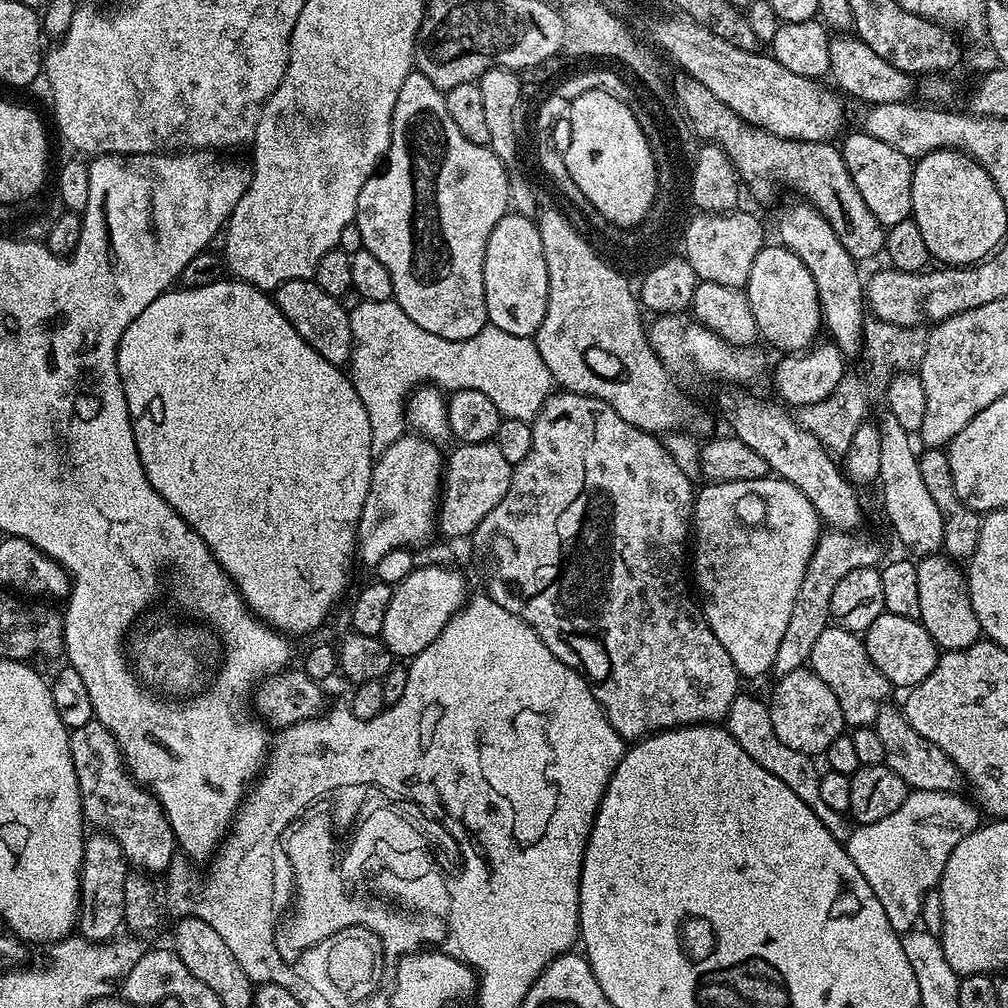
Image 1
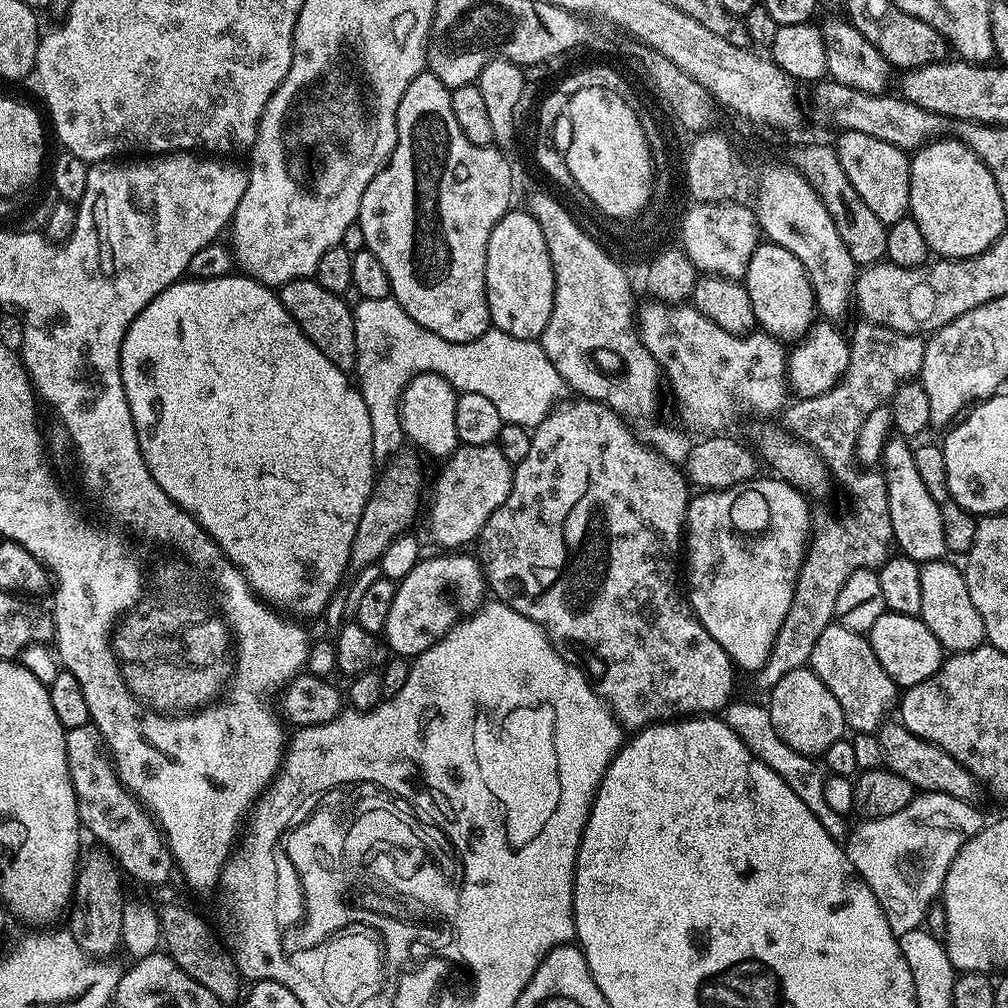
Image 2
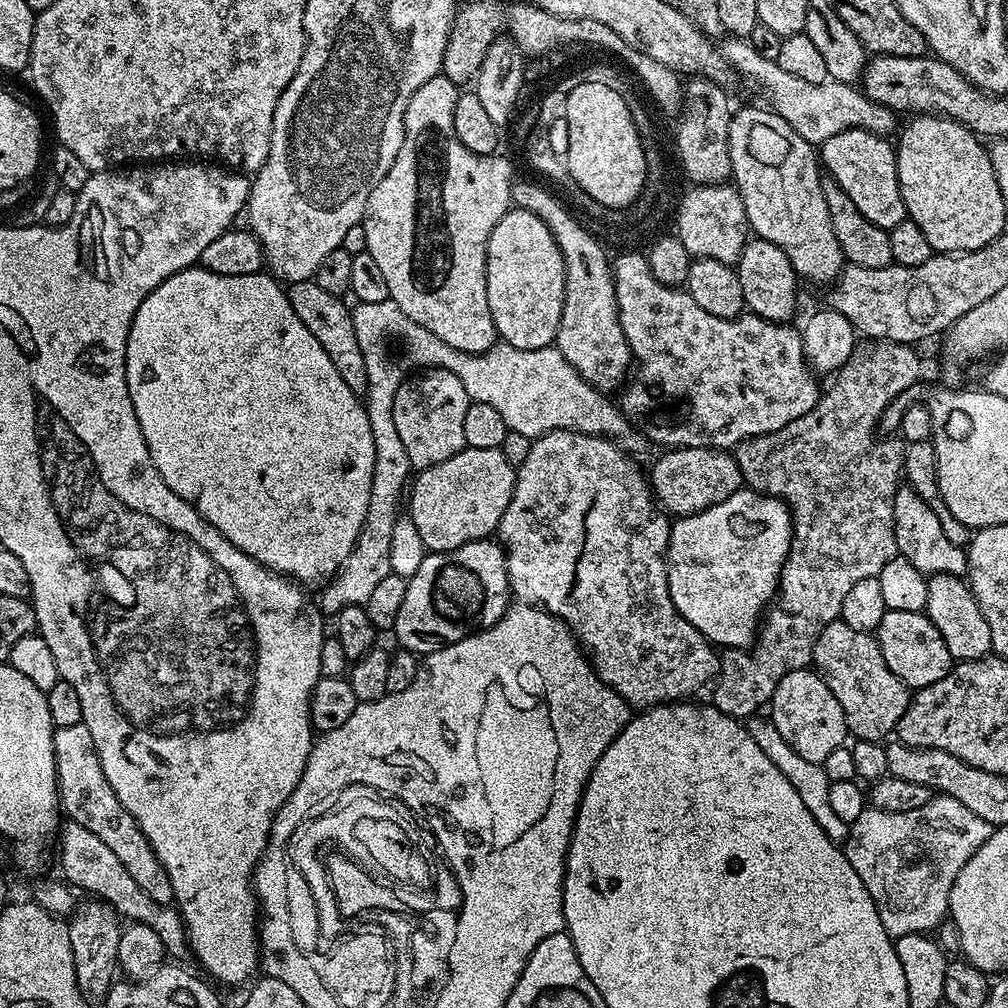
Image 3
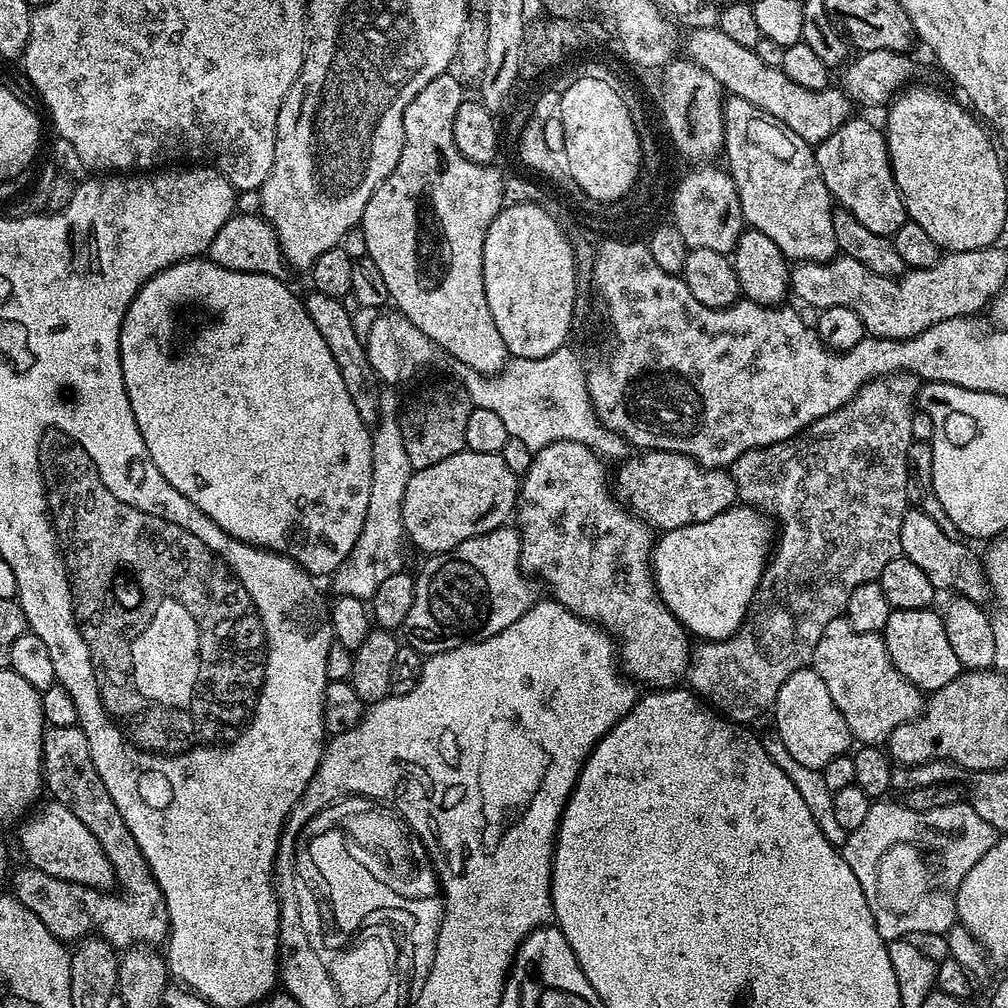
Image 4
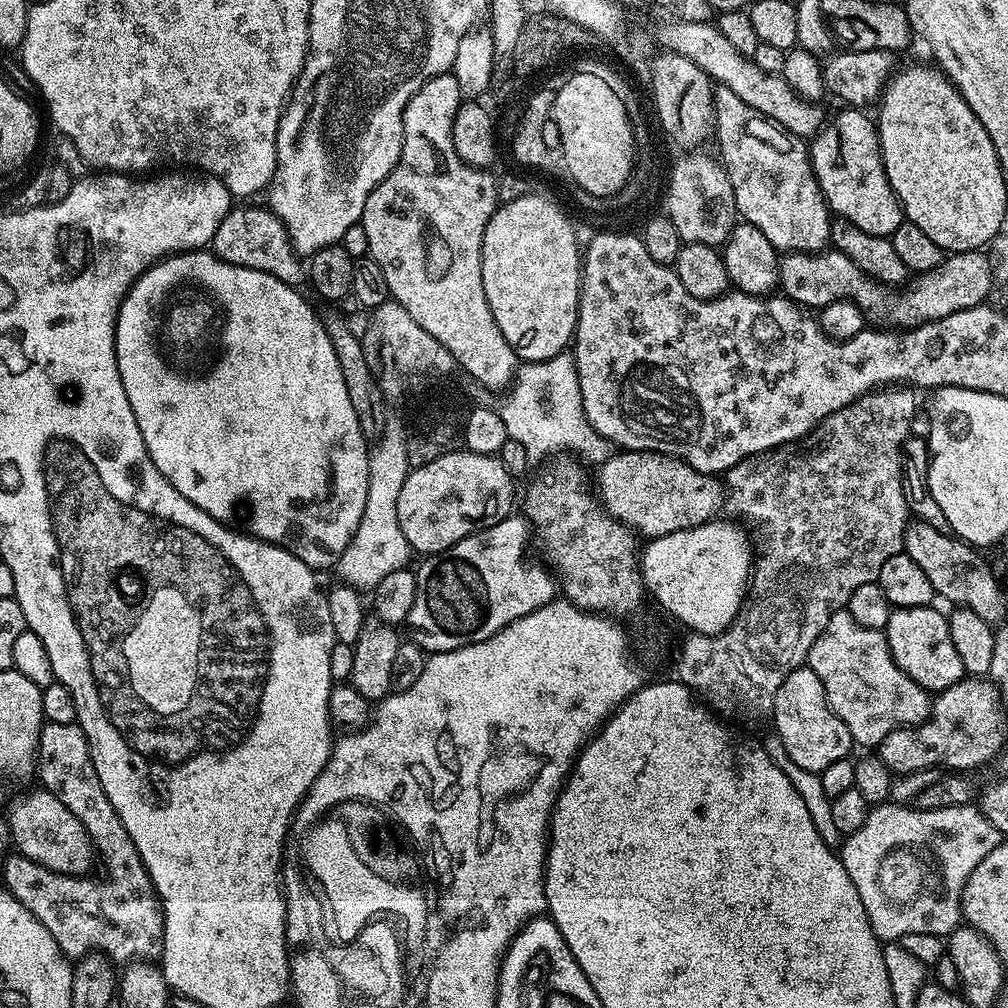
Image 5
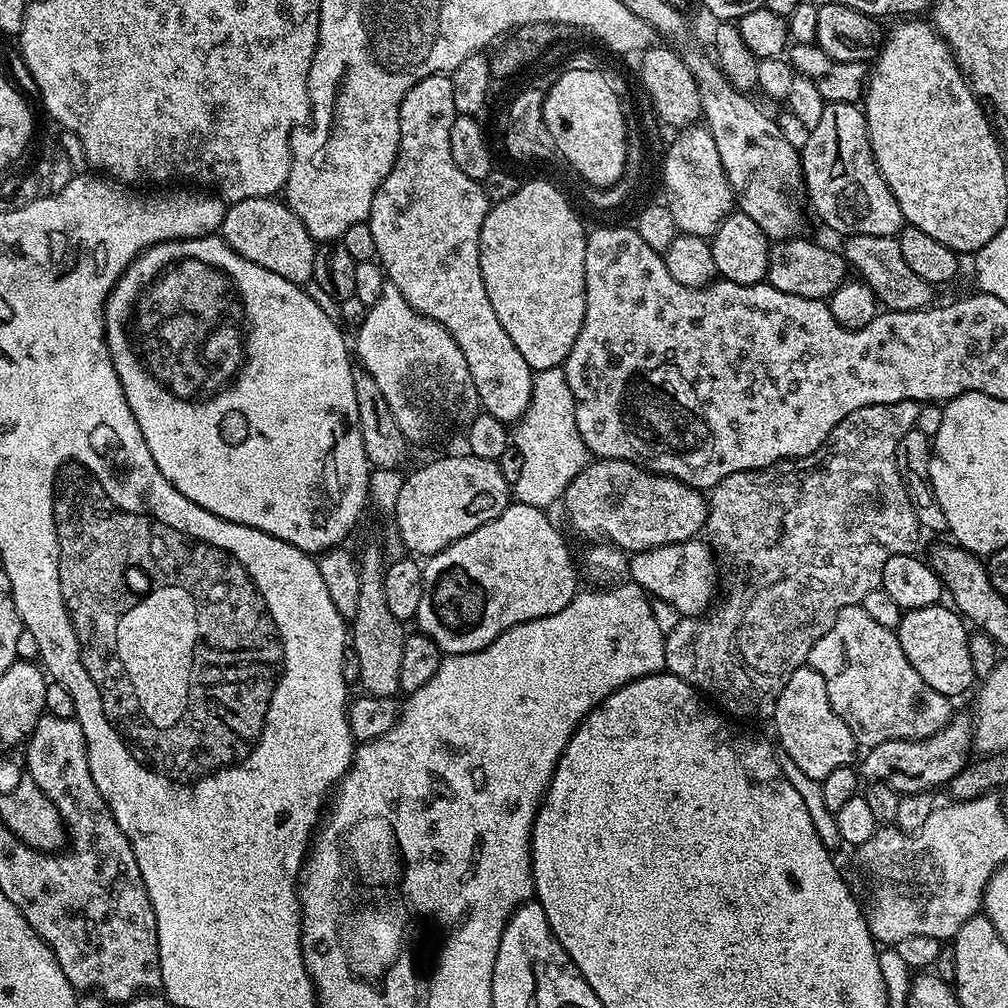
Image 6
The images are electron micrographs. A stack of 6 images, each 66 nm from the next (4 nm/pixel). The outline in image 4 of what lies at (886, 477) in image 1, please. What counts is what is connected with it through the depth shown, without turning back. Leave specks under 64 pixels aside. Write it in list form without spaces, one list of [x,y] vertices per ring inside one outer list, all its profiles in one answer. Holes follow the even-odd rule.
[[[909,507],[902,518],[902,538],[900,539],[900,551],[903,556],[910,558],[914,566],[920,567],[926,573],[926,578],[941,593],[950,592],[957,597],[972,600],[978,605],[989,599],[988,579],[984,573],[984,565],[981,557],[976,556],[964,544],[960,538],[946,538],[942,530],[938,530],[938,522],[930,518],[930,514],[921,512],[919,507]]]

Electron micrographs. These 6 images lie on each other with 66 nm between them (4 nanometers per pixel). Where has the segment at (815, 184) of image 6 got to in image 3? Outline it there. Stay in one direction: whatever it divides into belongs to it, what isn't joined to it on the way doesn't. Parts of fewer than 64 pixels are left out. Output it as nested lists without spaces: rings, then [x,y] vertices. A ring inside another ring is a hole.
[[[861,128],[842,130],[842,134],[834,134],[834,138],[826,138],[826,142],[819,145],[818,156],[827,175],[850,194],[850,202],[854,202],[874,226],[890,230],[905,220],[908,211],[902,202],[896,150],[891,139]]]

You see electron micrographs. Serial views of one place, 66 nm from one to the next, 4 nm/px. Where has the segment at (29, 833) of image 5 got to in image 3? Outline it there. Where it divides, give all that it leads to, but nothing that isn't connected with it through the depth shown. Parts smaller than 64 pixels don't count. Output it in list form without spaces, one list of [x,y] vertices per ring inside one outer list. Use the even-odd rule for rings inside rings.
[[[70,820],[59,831],[57,846],[58,862],[63,874],[61,877],[73,889],[85,888],[88,894],[103,900],[111,908],[115,908],[125,921],[150,926],[150,930],[154,930],[154,934],[162,938],[162,946],[169,957],[180,958],[176,956],[187,957],[189,955],[188,930],[184,926],[184,918],[180,915],[180,909],[154,902],[146,894],[146,890],[142,890],[142,886],[138,886],[134,878],[130,878],[130,872],[126,870],[126,866],[118,861],[114,850],[111,850],[102,838],[98,838],[96,834],[91,833],[76,821]]]

